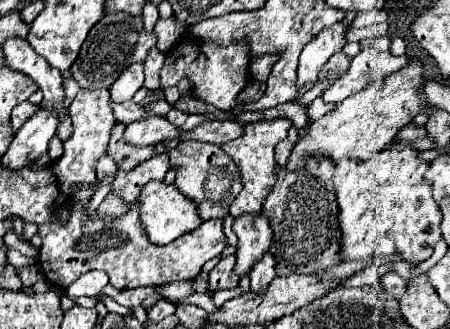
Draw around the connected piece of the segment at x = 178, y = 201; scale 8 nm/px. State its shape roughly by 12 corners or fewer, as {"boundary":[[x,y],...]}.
{"boundary":[[151,180],[139,196],[155,244],[201,226],[197,204],[177,186]]}

